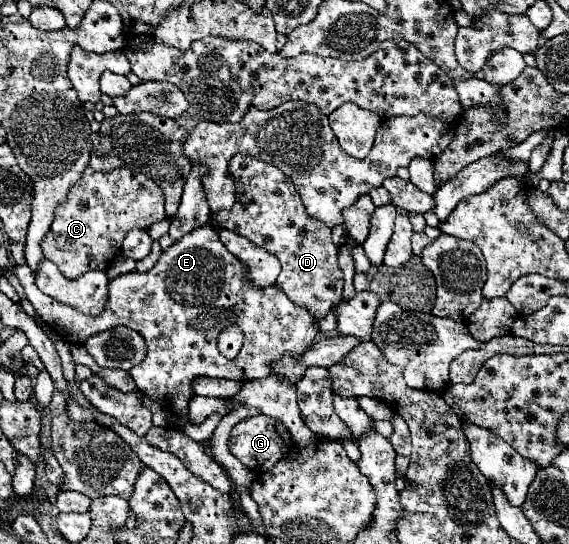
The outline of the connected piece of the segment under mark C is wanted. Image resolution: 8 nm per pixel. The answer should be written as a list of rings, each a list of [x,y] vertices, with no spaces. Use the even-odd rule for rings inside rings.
[[[87,168],[79,184],[75,182],[75,186],[71,186],[71,194],[67,196],[67,202],[63,202],[59,210],[55,210],[51,232],[43,240],[43,254],[59,268],[59,272],[65,278],[77,278],[89,270],[105,270],[121,254],[121,242],[129,230],[133,228],[147,230],[151,224],[161,222],[165,218],[167,214],[165,214],[163,190],[149,176],[141,172],[133,172],[129,168],[115,168],[113,172],[89,172]]]

